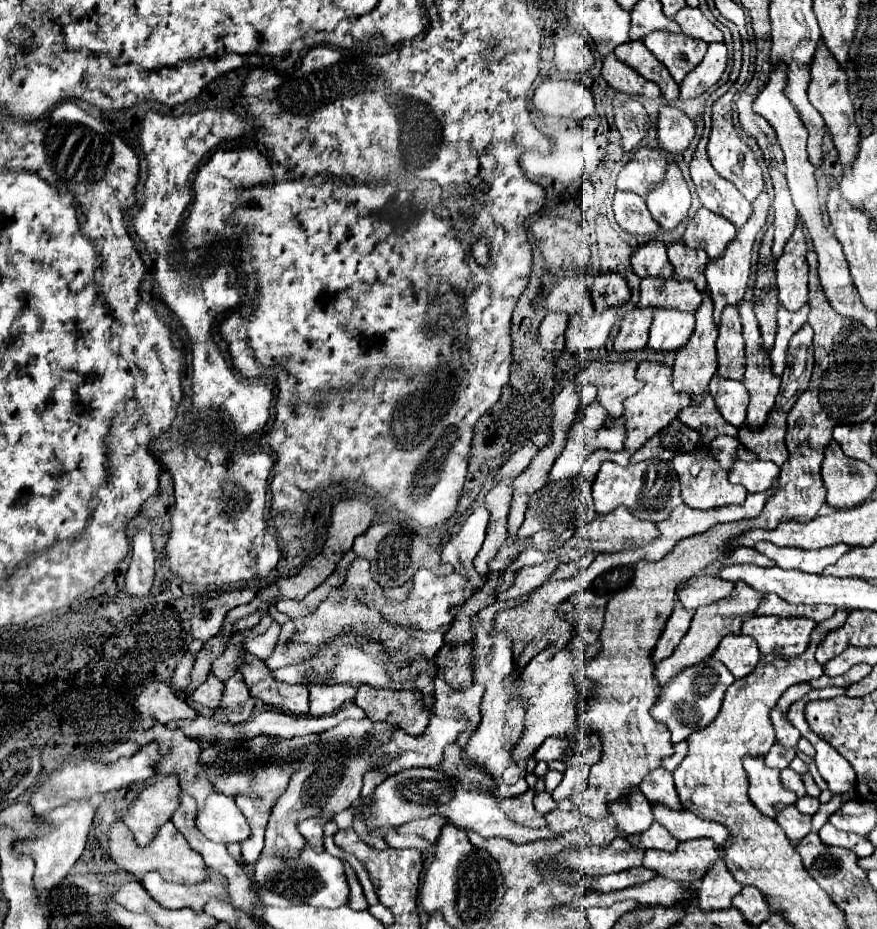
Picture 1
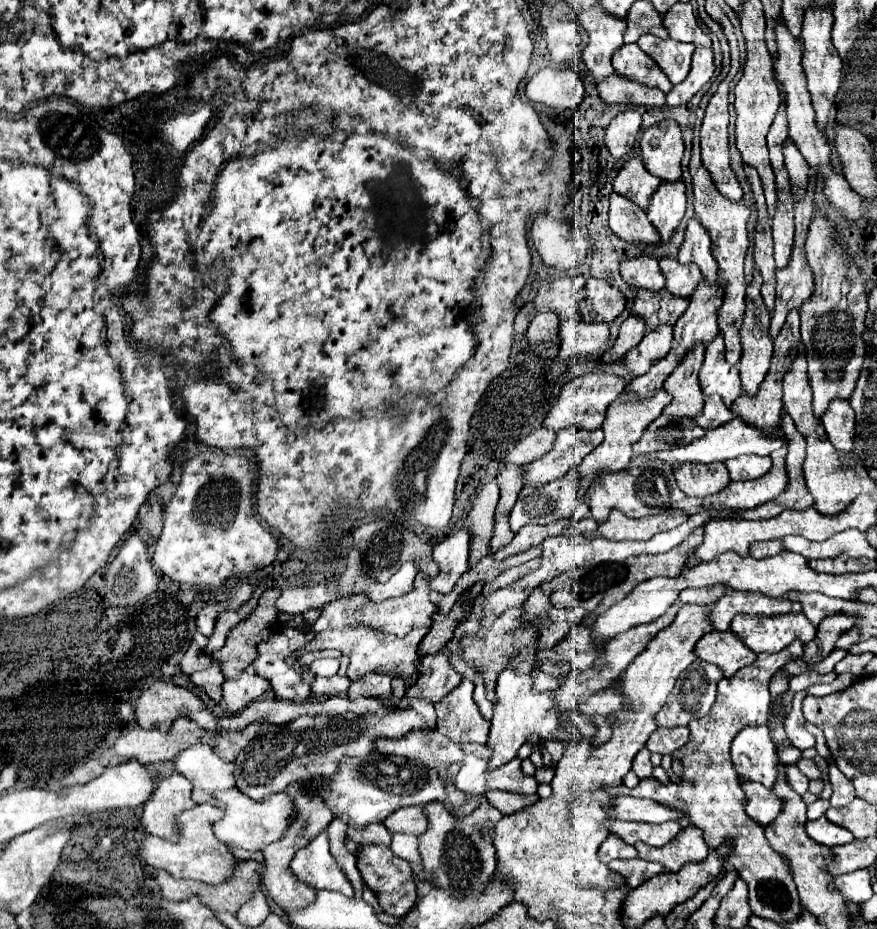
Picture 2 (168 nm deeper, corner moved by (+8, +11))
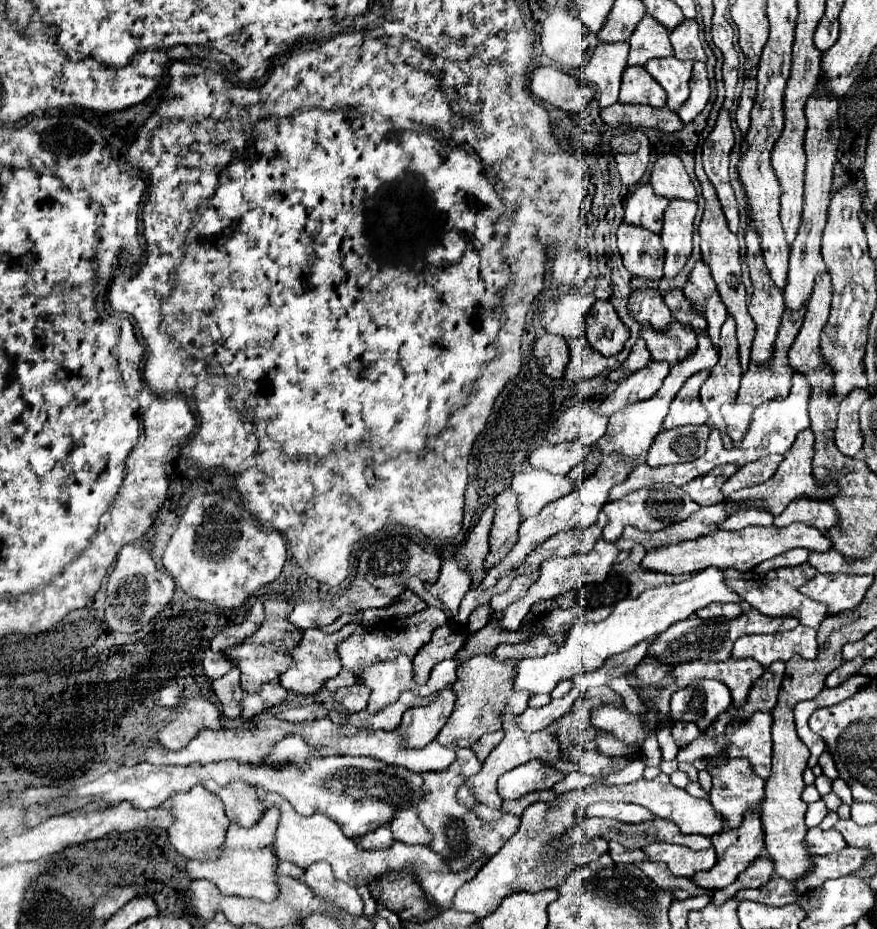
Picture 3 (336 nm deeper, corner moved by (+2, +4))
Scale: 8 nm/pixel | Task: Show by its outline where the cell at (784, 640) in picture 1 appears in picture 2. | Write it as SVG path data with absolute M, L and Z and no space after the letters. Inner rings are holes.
M790 612L780 616L750 616L738 614L730 626L742 642L756 654L760 652L780 652L794 640L810 642L816 628L808 622L802 612Z

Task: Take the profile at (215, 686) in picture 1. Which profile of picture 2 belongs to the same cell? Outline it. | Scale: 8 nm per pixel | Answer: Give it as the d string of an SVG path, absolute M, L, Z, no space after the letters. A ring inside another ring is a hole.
M212 660L212 664L200 672L194 672L190 676L190 680L194 682L194 686L202 688L214 702L218 702L222 698L222 682L224 682L224 676L216 664L216 660Z

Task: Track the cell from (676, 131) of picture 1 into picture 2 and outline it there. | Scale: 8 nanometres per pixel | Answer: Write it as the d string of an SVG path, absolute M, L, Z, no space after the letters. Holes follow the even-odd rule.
M668 120L646 128L640 140L640 152L646 168L662 180L674 182L682 178L680 160L684 154L684 140L678 122Z

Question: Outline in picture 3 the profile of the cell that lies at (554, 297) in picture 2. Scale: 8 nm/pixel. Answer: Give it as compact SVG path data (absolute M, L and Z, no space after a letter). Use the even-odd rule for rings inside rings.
M568 293L558 301L550 301L542 313L542 327L546 333L576 339L586 331L584 321L594 301L596 297L592 293Z

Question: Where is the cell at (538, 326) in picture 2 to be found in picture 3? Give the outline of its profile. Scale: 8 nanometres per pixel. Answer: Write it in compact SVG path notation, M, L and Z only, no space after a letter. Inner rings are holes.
M544 333L534 343L534 359L548 377L560 379L570 359L568 345L562 337Z

